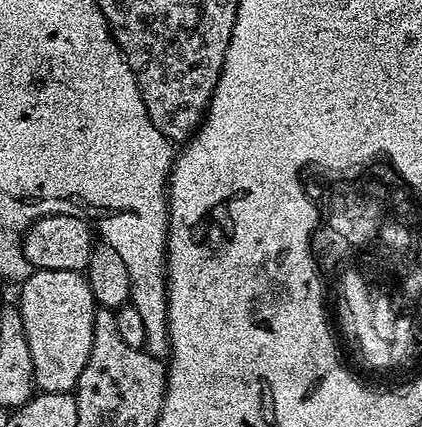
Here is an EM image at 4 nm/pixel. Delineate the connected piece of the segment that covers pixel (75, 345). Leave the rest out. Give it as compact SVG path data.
M35 269L28 281L22 282L19 293L19 302L17 308L23 326L25 327L25 339L29 343L29 355L33 361L33 371L35 372L36 386L44 393L71 393L76 383L79 381L81 371L85 371L85 363L89 359L89 347L93 347L93 315L96 311L95 300L93 299L93 291L89 291L89 283L83 273L77 271L49 271L48 269Z

